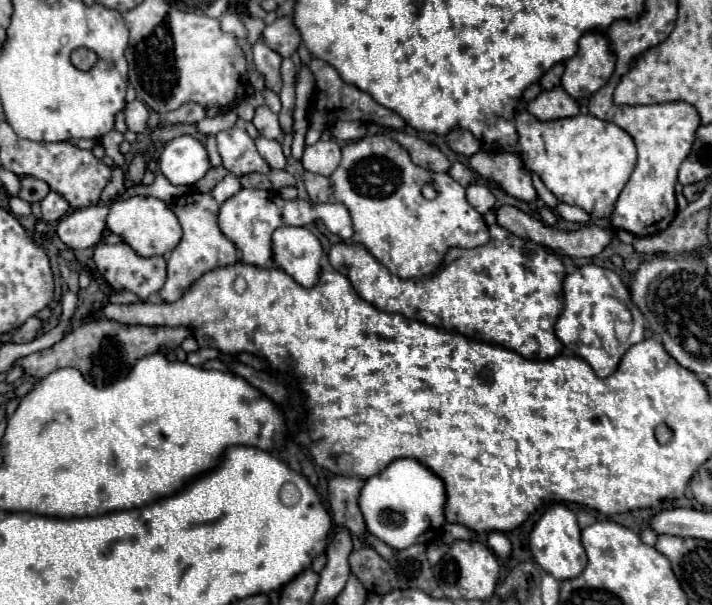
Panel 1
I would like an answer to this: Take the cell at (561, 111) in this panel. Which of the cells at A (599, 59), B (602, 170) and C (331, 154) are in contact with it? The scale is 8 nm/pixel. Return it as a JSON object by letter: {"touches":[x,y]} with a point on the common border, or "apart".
{"A":{"touches":[568,93]},"B":{"touches":[550,119]},"C":"apart"}

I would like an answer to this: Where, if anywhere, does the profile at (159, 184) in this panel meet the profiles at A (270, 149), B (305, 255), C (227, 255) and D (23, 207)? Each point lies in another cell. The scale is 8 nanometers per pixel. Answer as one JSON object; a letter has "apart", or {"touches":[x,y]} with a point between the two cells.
{"A":"apart","B":"apart","C":{"touches":[179,196]},"D":"apart"}

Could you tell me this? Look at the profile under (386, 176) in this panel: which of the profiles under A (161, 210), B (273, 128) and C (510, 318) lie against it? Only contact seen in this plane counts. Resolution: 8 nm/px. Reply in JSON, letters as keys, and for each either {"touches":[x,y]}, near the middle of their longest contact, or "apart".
{"A":"apart","B":"apart","C":{"touches":[422,275]}}

